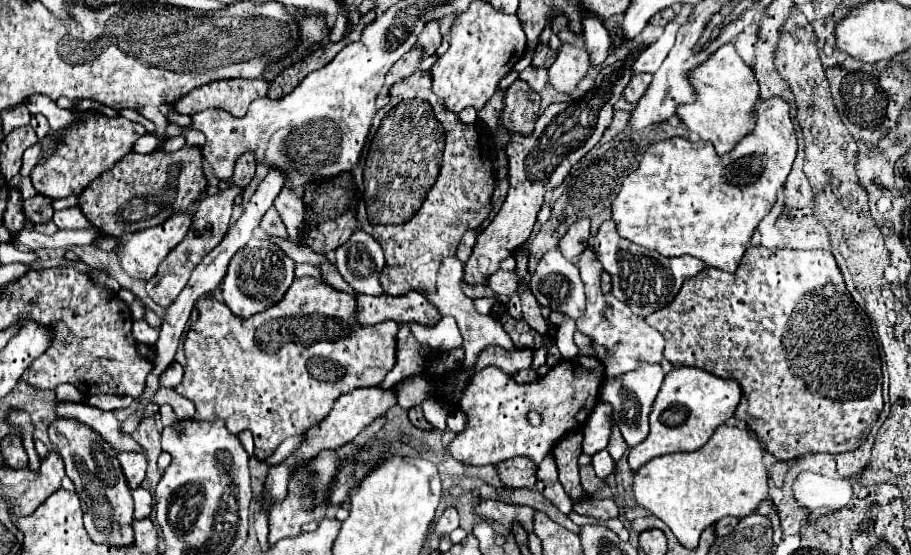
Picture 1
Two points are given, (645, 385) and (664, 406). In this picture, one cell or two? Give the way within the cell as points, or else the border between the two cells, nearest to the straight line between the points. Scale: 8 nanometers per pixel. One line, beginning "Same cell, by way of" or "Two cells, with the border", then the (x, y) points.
Two cells, with the border (629, 450), (641, 444), (649, 436), (650, 413), (655, 398), (661, 389), (662, 381), (665, 379), (666, 372)

